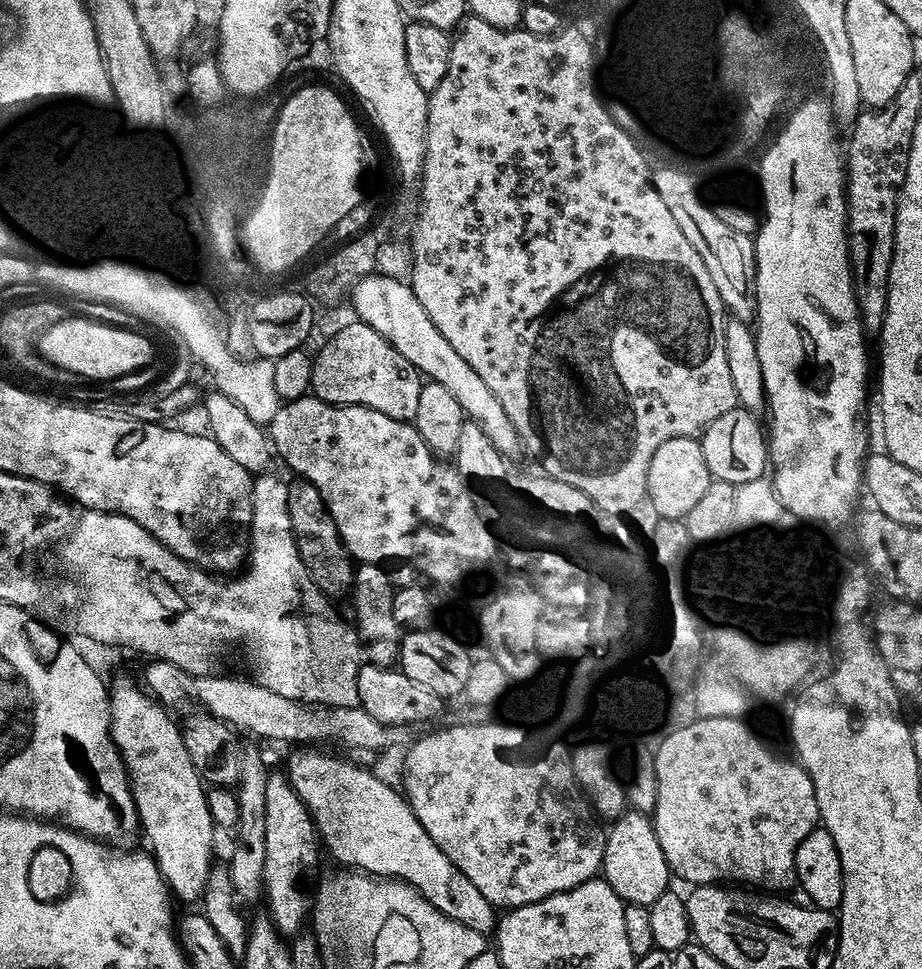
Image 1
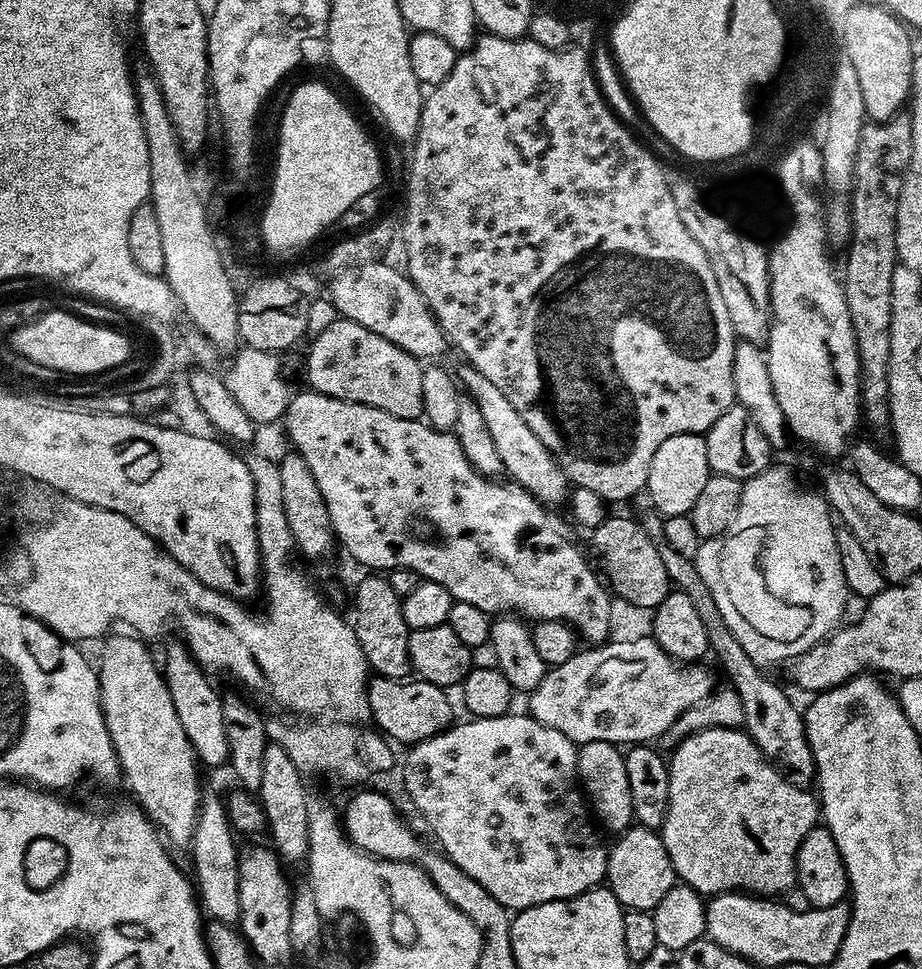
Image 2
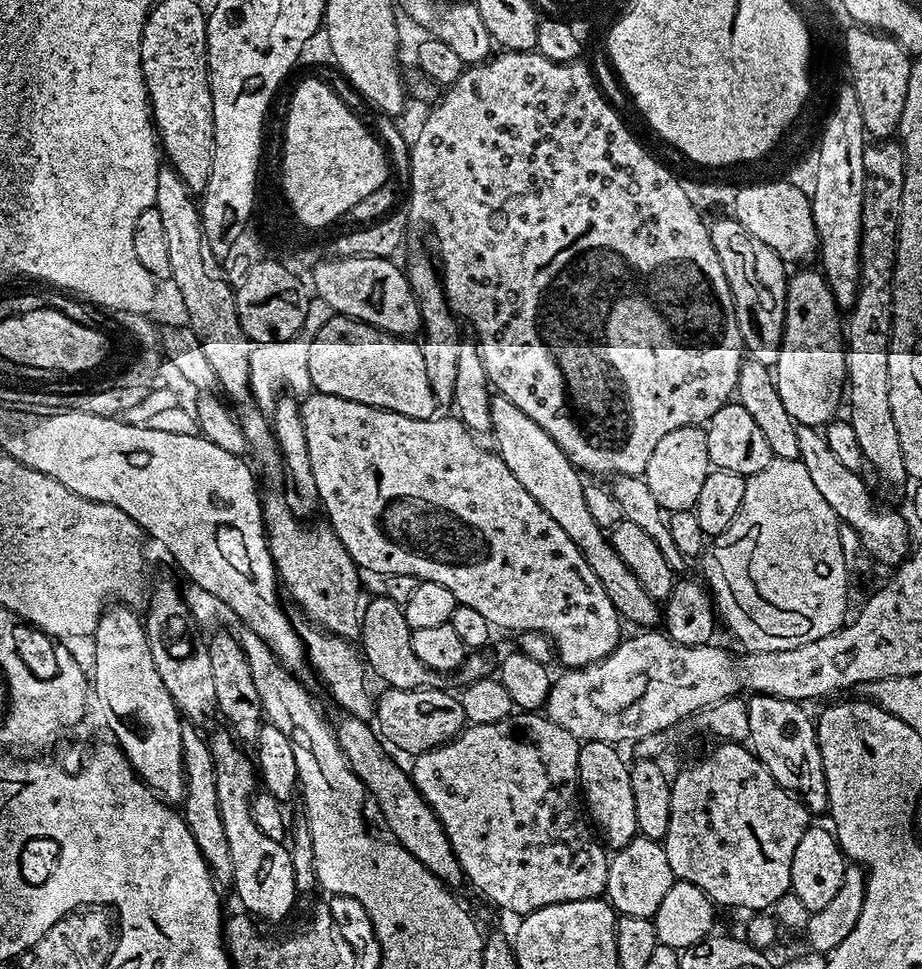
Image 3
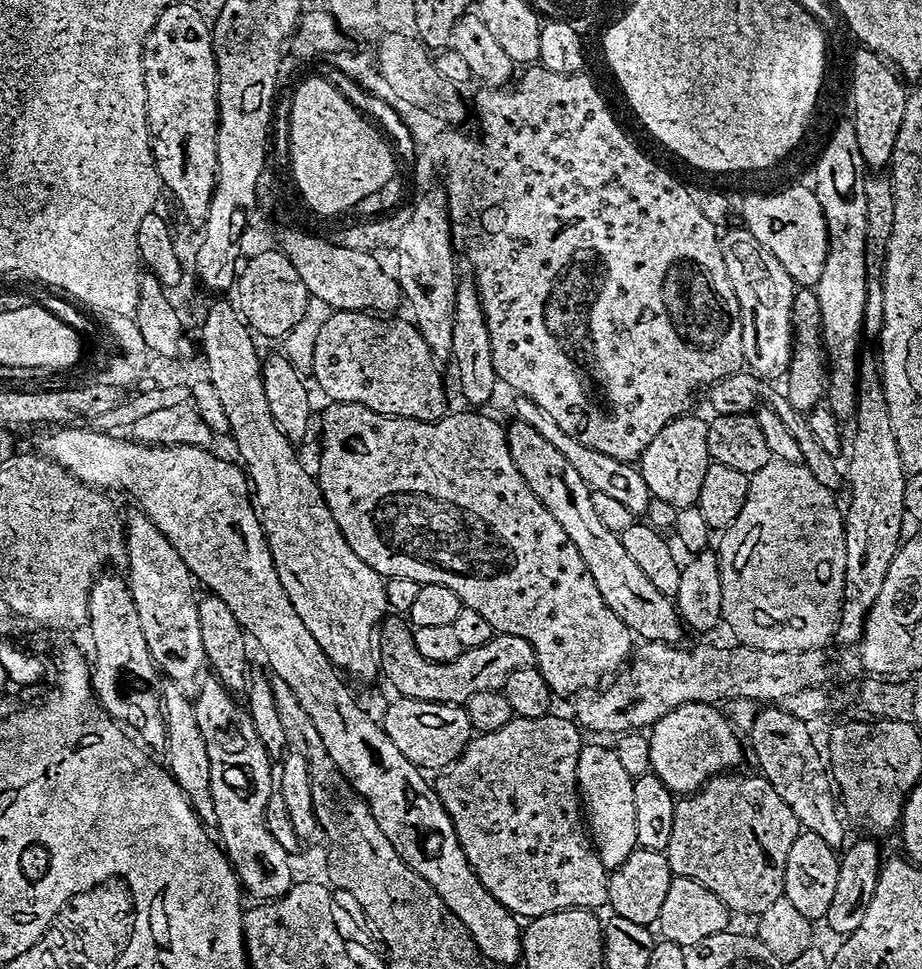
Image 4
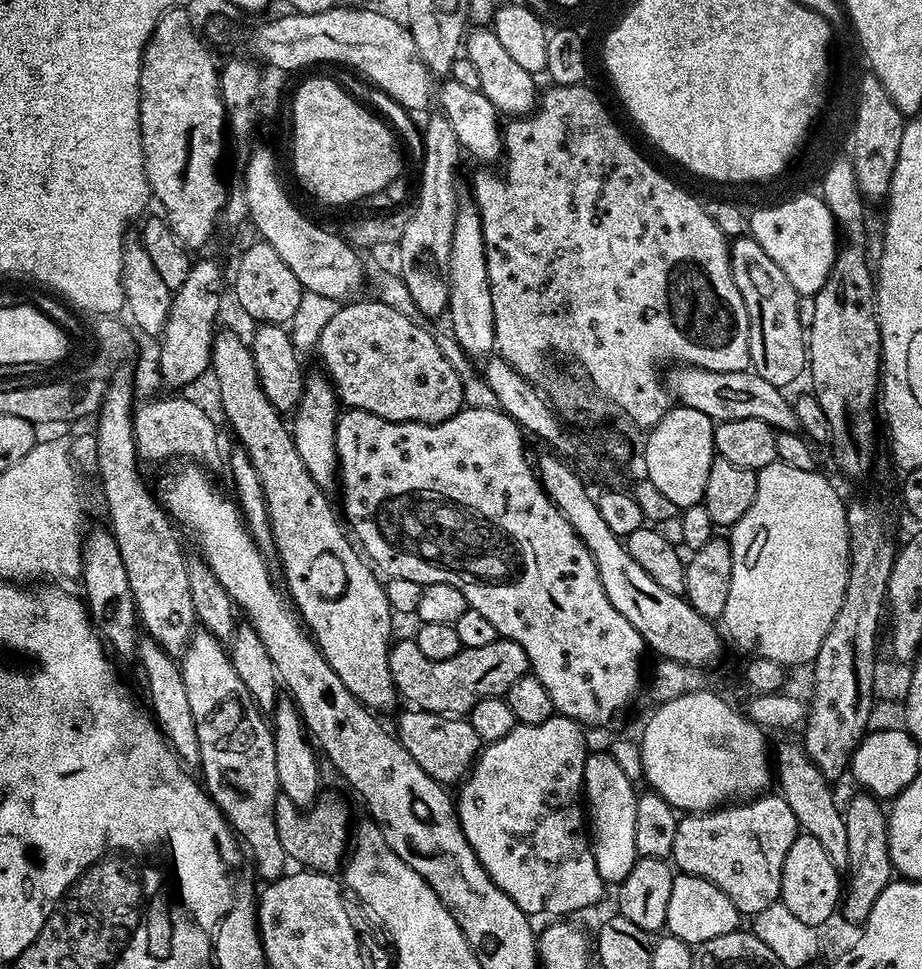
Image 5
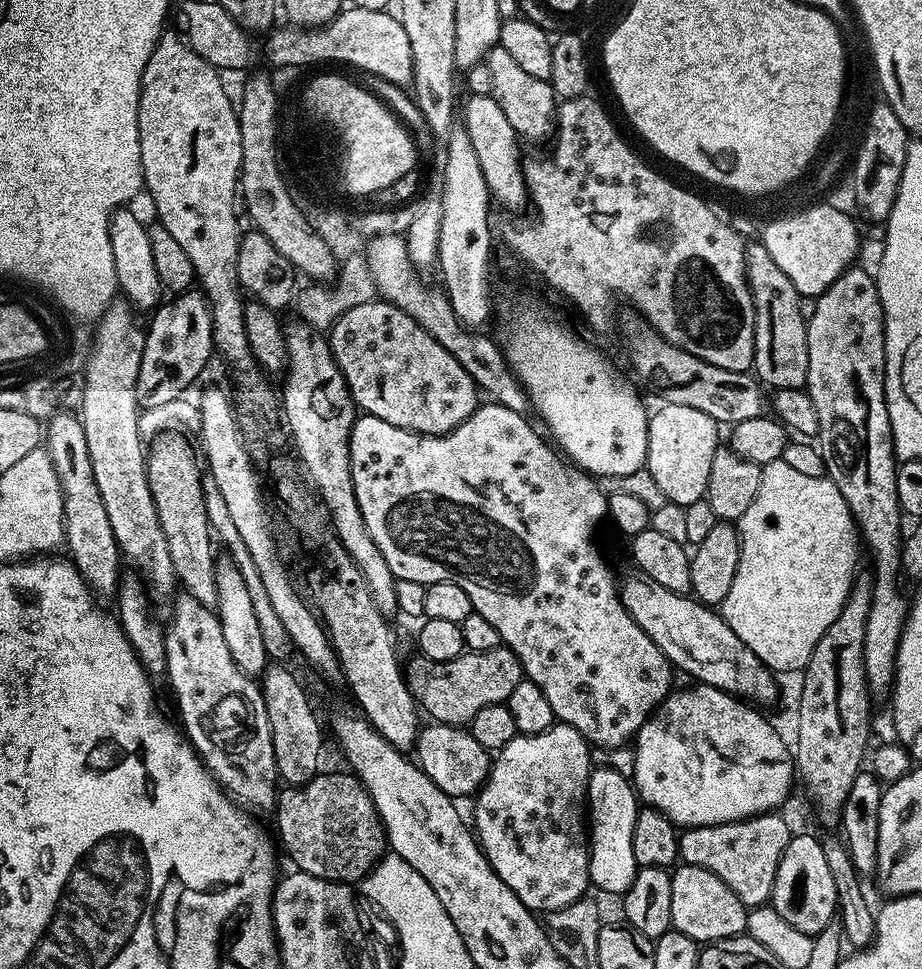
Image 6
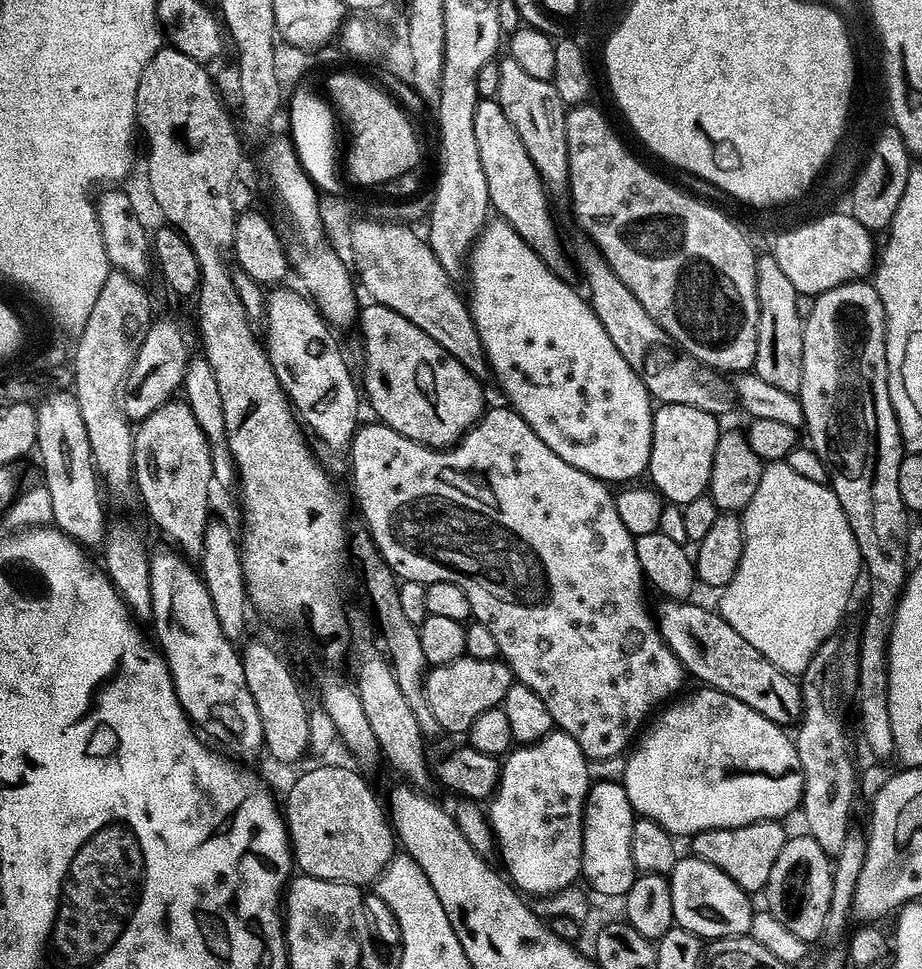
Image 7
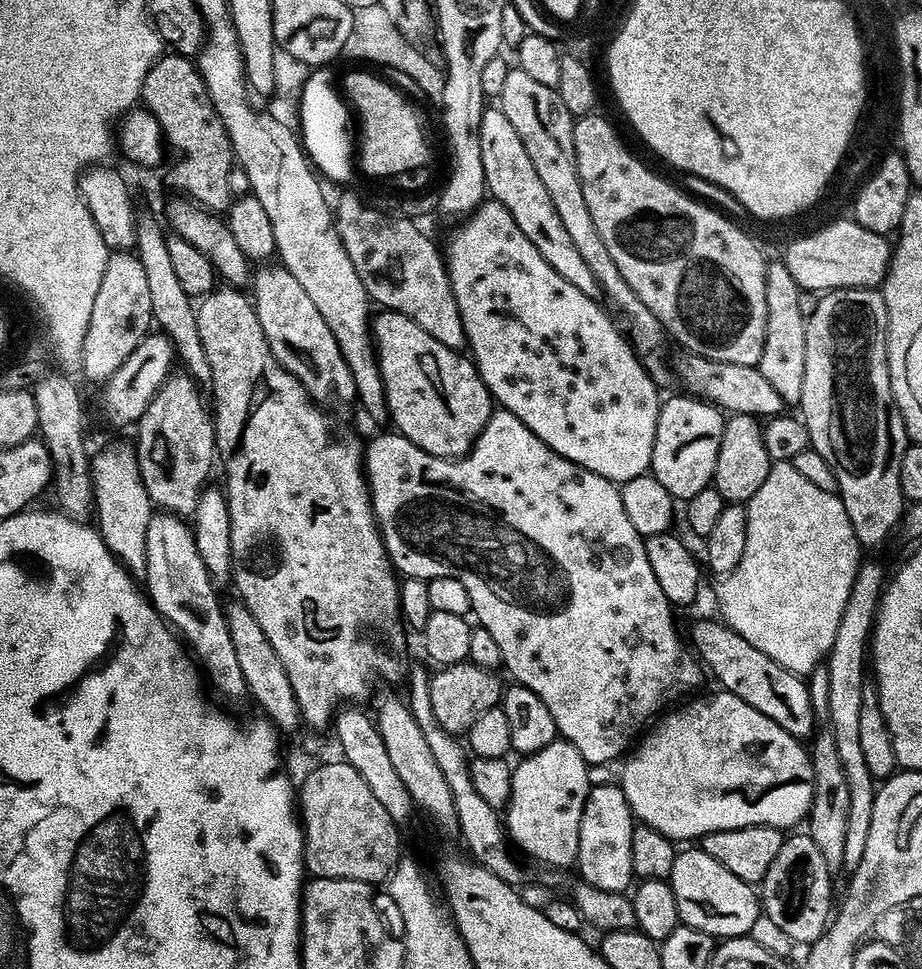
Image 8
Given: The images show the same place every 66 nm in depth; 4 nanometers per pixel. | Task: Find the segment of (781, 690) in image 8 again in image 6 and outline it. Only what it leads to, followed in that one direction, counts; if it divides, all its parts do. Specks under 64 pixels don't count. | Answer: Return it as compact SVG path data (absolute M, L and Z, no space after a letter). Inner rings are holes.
M632 570L624 580L621 579L620 600L626 610L634 618L638 626L642 627L652 642L660 650L673 667L692 676L697 683L714 686L723 692L758 702L772 702L778 694L778 686L772 670L762 663L761 659L734 633L723 615L713 607L701 603L695 597L674 594L673 591L654 581L649 575L638 570Z

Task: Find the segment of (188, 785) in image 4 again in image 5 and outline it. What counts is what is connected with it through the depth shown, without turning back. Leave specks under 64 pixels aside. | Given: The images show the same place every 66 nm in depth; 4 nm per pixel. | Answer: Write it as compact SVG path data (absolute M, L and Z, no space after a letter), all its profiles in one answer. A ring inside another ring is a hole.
M147 634L137 639L134 660L140 663L140 668L144 671L144 680L148 683L148 698L152 702L150 712L157 728L181 762L188 766L199 765L198 730L194 730L194 714L190 711L190 702L186 695L186 686L182 683L179 663Z

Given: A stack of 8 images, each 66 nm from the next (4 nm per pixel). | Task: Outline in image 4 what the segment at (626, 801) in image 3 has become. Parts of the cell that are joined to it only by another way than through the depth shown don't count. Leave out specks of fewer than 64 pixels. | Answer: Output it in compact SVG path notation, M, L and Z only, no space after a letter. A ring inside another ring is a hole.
M585 743L578 754L578 778L576 783L580 789L582 811L586 817L586 827L592 838L592 847L596 849L598 858L602 858L602 866L606 869L617 868L630 858L630 854L638 845L634 834L634 777L626 774L622 762L618 758L615 747L604 744Z

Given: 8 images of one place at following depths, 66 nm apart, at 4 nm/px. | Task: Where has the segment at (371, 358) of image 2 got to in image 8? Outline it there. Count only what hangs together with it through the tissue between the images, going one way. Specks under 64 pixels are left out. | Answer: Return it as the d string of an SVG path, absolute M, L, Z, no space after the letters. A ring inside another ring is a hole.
M387 310L377 313L377 316L375 313L371 317L370 331L376 363L380 366L380 377L384 383L388 414L391 423L396 423L395 431L431 456L440 456L444 460L463 458L472 449L472 443L478 438L494 411L492 395L477 374L476 365L457 349L442 346L438 338L430 338L430 334L426 334L426 330L418 326L418 322L406 318L406 314Z

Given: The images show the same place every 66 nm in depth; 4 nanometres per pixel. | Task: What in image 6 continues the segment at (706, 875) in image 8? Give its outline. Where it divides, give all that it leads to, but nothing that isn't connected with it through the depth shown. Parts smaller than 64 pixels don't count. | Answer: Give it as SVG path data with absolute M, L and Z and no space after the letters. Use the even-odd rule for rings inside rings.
M681 863L672 872L672 889L674 895L670 901L670 914L675 931L686 934L697 942L725 940L745 931L749 909L736 897L734 890L730 890L730 886L722 882L722 878L710 874L710 870Z

